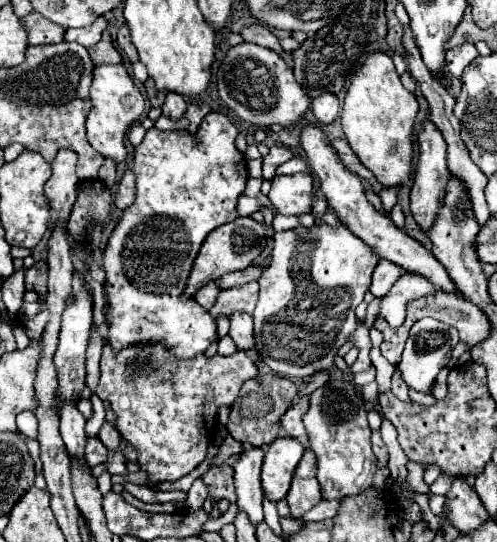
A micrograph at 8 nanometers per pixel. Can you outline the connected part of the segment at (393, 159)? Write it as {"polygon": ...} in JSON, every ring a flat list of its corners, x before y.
{"polygon":[[372,53,346,91,342,131,352,151,364,167,374,173,384,189,402,187,412,175,412,135,416,113,416,97,404,89,392,59,386,53]]}

